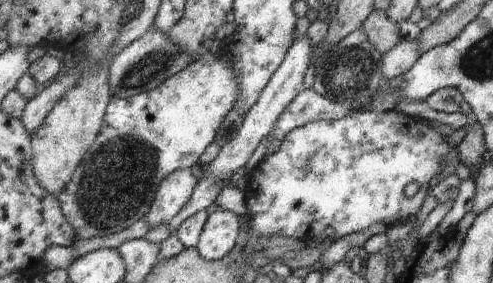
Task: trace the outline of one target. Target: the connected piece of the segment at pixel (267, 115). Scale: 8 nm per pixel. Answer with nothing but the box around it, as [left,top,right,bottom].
[167,34,313,235]

